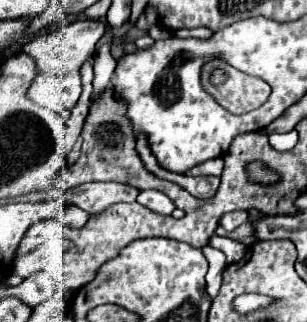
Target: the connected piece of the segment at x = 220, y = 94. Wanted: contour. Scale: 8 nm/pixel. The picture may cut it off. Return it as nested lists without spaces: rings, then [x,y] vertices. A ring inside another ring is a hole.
[[[212,60],[203,66],[201,83],[203,88],[232,114],[244,114],[259,108],[271,93],[270,86],[262,79],[248,76],[224,64],[222,60]],[[215,69],[225,70],[228,74],[226,82],[219,87],[210,82],[210,73]]]

